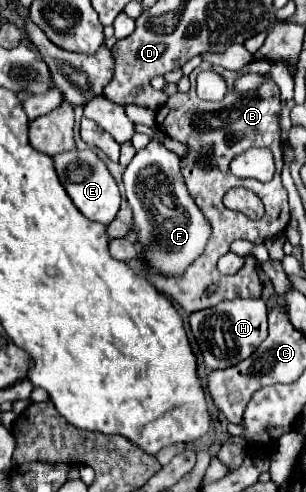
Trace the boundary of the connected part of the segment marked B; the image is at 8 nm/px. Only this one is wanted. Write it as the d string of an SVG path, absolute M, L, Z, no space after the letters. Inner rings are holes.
M258 61L258 63L248 65L242 71L228 71L224 67L202 63L200 67L196 67L190 73L190 83L192 83L192 89L188 93L176 93L176 95L168 97L166 105L162 109L158 109L156 127L160 131L164 131L168 137L188 145L188 151L180 163L180 171L182 171L182 177L186 181L190 197L196 201L196 205L204 213L206 221L212 225L212 235L206 243L204 253L196 261L192 261L180 277L164 277L164 275L160 275L160 271L154 273L154 269L150 271L150 267L146 269L144 265L140 265L140 271L160 293L166 293L172 299L176 299L186 313L196 313L196 311L214 307L220 301L230 301L236 297L250 297L250 299L260 297L262 287L260 287L260 279L258 279L258 271L256 271L258 269L256 259L252 255L244 257L244 267L236 275L220 275L220 271L216 269L216 261L218 261L218 257L222 257L224 253L230 251L230 245L234 239L246 239L250 243L264 243L266 239L280 235L290 223L290 211L288 211L288 195L286 195L286 189L280 181L282 147L280 147L280 127L278 127L278 117L276 117L276 113L280 111L280 89L270 79L270 65ZM204 69L220 73L230 87L228 95L220 103L202 101L196 97L196 75ZM246 73L264 75L264 83L258 89L254 89L252 93L250 91L236 93L234 83L236 83L236 79L240 79ZM250 147L268 147L274 153L276 173L274 173L274 179L270 183L232 179L232 173L230 173L232 157L250 149ZM232 187L246 187L262 199L266 213L260 221L252 221L246 215L224 207L222 197ZM214 283L218 285L218 293L212 297L206 297L204 289L208 285L214 285Z

